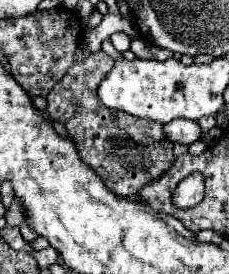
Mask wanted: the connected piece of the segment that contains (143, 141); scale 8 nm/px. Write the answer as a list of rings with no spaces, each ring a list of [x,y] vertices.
[[[102,50],[90,54],[88,60],[76,62],[64,78],[56,84],[56,88],[48,94],[48,114],[52,120],[64,124],[68,136],[74,140],[80,158],[104,180],[104,184],[120,194],[120,196],[136,196],[144,184],[158,180],[172,168],[172,148],[174,144],[168,142],[162,130],[162,124],[154,120],[138,120],[136,124],[120,124],[118,112],[104,108],[98,100],[98,84],[110,72],[108,68],[114,66],[114,60],[104,54]]]

